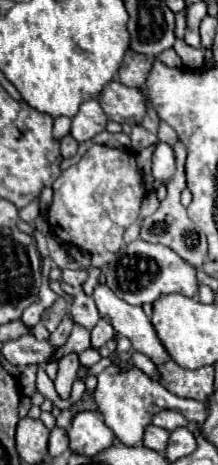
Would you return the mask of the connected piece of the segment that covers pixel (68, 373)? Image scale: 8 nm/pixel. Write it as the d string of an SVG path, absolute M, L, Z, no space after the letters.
M72 352L72 354L66 354L58 360L58 376L54 380L54 386L56 386L56 392L62 396L62 398L68 398L70 396L70 390L72 390L72 384L76 380L76 370L80 366L80 360L78 360L78 354Z

